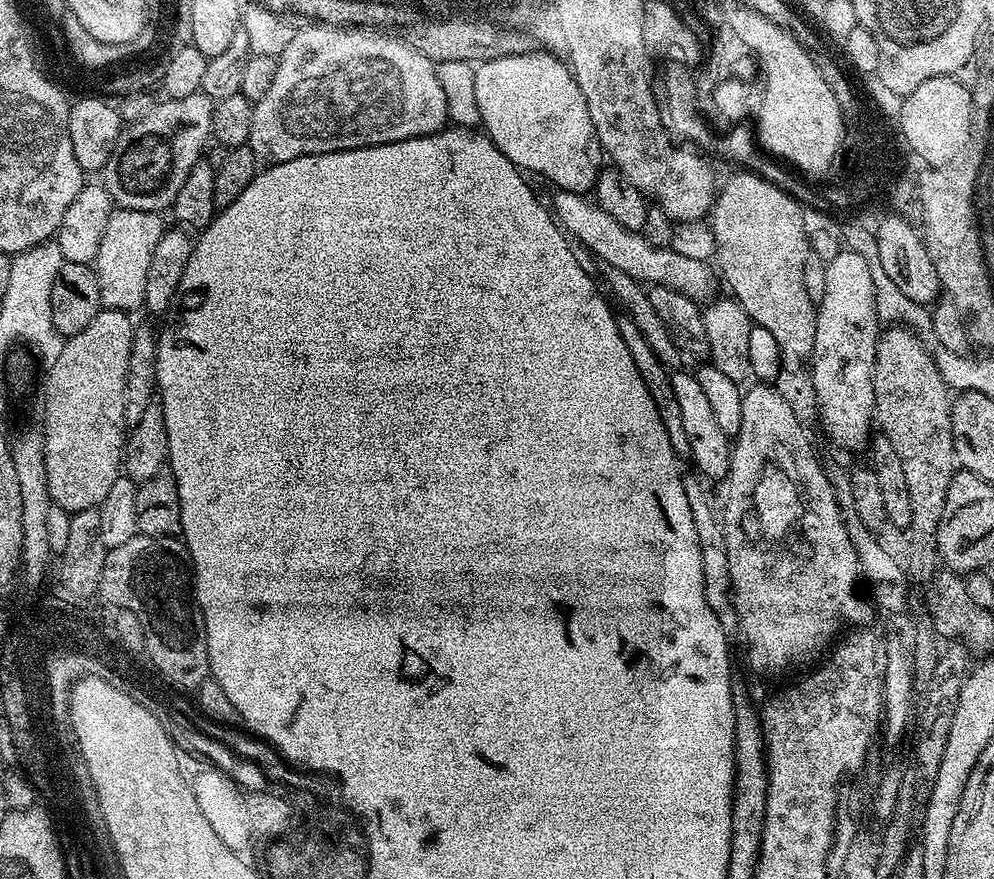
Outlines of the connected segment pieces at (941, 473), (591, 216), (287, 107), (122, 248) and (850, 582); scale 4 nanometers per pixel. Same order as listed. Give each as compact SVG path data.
M900 324L887 327L881 333L875 354L875 419L881 433L890 439L897 455L901 456L902 470L905 471L911 502L907 573L913 579L930 580L940 568L937 530L949 484L956 473L956 461L950 389L937 368L935 355L921 340L913 329Z
M559 190L553 191L551 194L553 196L552 204L550 200L550 208L561 229L573 241L578 240L585 244L599 257L599 261L610 266L618 266L618 270L623 270L625 274L630 274L630 278L641 281L645 285L661 284L670 290L678 290L697 302L707 301L717 295L718 272L709 261L686 258L683 254L675 252L671 246L656 247L652 245L643 232L626 230L626 226L622 226L622 222L610 218L610 214L606 214L606 210L602 210L595 199L589 198L587 195Z
M313 23L310 27L312 28L294 31L290 44L282 50L278 57L278 74L274 74L274 82L271 84L269 92L261 100L255 101L252 109L252 125L247 147L251 148L252 153L261 161L268 164L281 164L303 156L369 148L375 144L389 144L399 140L429 136L440 132L449 123L446 97L442 95L442 86L438 82L436 65L430 58L426 58L426 54L419 52L413 44L408 44L404 39L397 38L395 35L385 34L380 30L369 30L367 27L329 26L326 23Z
M116 208L112 211L94 261L100 302L104 308L132 314L136 307L139 309L143 305L146 269L150 267L150 258L154 255L154 246L158 246L158 238L162 238L166 231L164 218L161 213L146 210Z
M758 382L750 390L747 389L743 393L742 420L738 433L734 436L732 465L726 477L728 501L724 504L724 514L722 512L726 553L729 555L732 601L736 604L739 618L738 628L739 631L744 631L744 640L748 643L749 666L754 671L761 672L764 676L780 676L783 672L790 671L791 668L800 668L803 664L810 663L824 647L827 649L841 635L840 624L854 624L850 626L863 625L860 623L863 622L864 616L868 616L872 610L874 611L873 601L868 598L863 600L860 597L859 590L856 589L856 583L861 583L862 580L858 554L855 552L853 543L850 542L849 535L846 534L846 527L842 524L842 516L839 513L838 504L834 500L834 493L830 488L830 483L826 480L822 460L816 457L816 452L812 449L812 440L808 436L807 430L804 429L804 424L799 420L793 406L775 388L775 385Z

